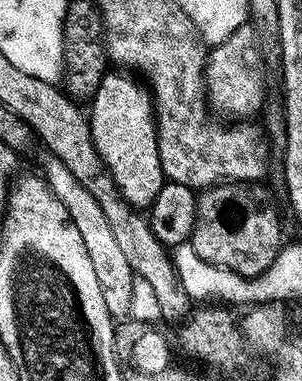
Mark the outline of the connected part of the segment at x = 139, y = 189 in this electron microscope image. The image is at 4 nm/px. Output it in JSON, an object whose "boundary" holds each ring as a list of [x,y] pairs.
{"boundary":[[[124,70],[105,72],[90,101],[92,112],[90,110],[87,119],[97,154],[112,176],[114,186],[126,203],[137,210],[144,210],[154,202],[158,190],[162,190],[166,183],[166,177],[159,160],[153,97],[149,89],[132,76],[136,77]]]}

